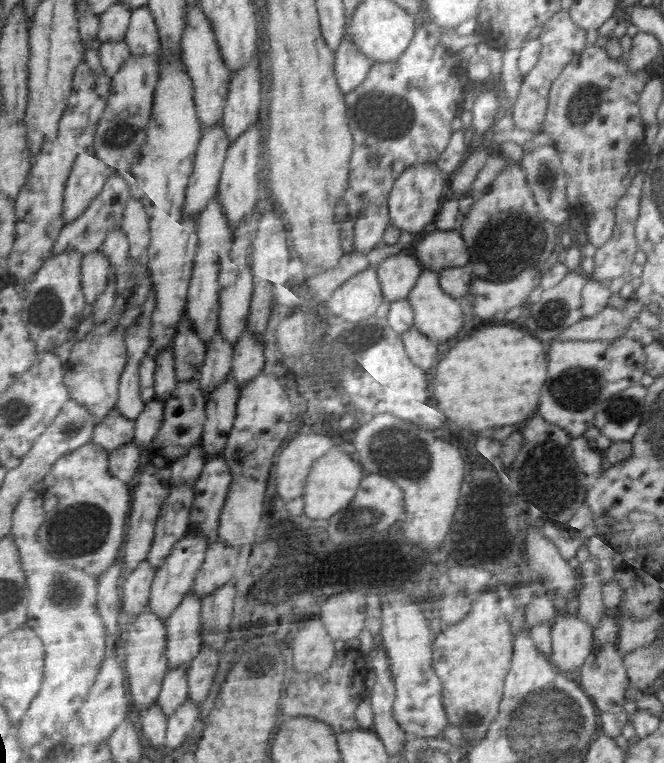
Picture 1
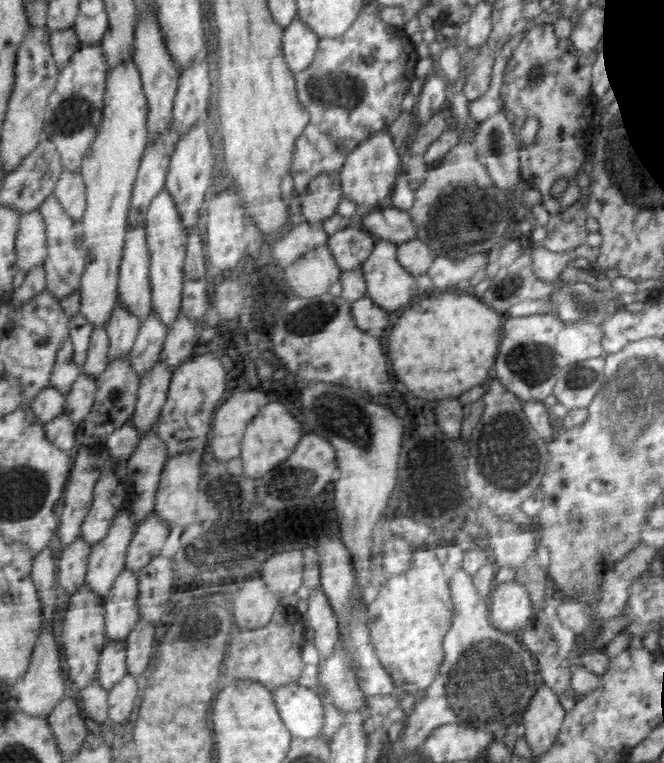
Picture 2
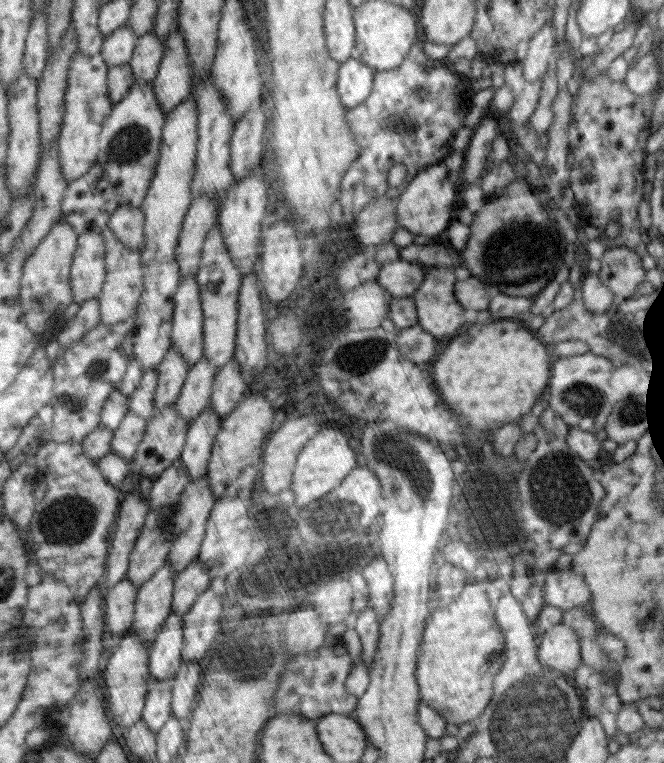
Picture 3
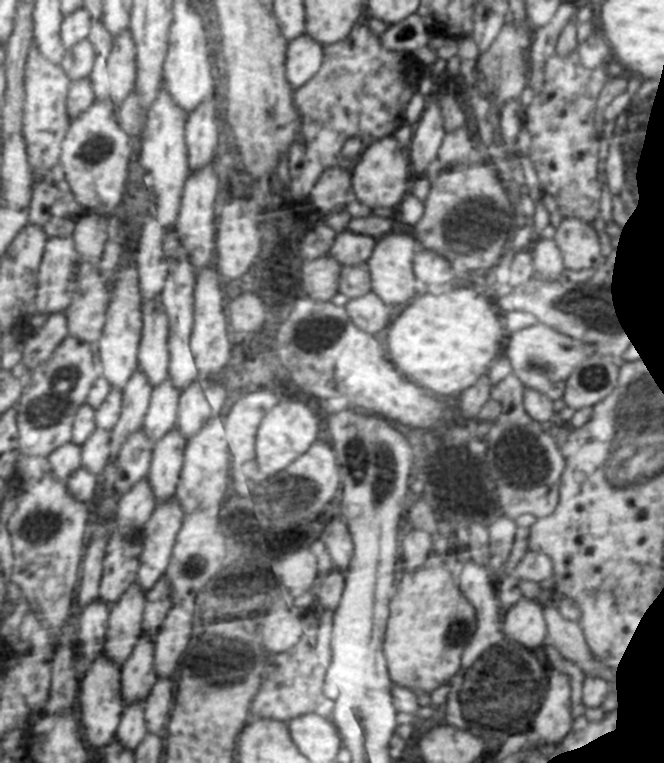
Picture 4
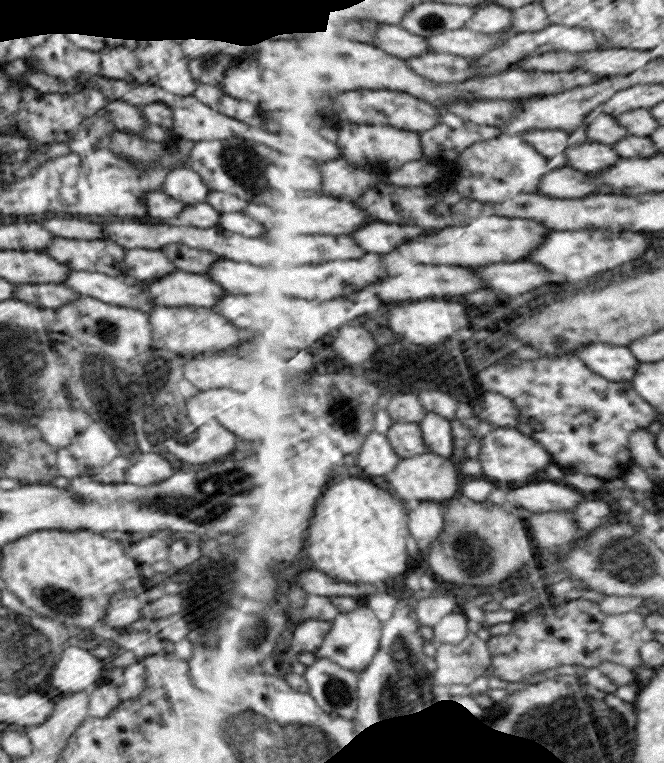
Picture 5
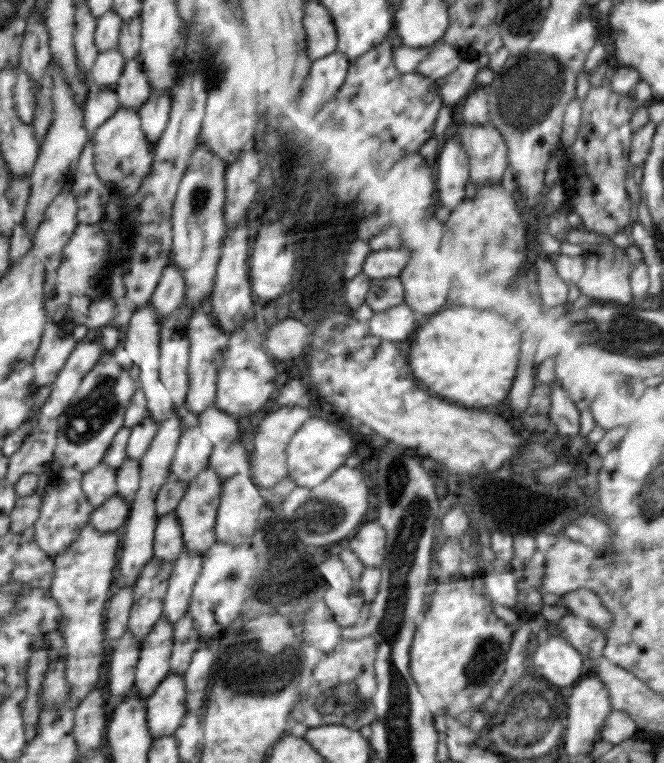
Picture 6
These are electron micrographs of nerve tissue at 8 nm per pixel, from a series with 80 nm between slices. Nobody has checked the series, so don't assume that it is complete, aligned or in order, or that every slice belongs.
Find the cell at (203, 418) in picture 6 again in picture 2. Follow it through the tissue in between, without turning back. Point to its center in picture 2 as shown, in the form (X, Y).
(181, 338)

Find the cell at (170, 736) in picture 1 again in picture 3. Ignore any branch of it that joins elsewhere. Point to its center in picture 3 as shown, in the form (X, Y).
(170, 738)

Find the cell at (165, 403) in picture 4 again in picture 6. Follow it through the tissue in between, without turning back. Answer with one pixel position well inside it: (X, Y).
(193, 454)

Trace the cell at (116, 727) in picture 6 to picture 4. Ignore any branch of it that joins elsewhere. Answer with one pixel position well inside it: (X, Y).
(102, 706)

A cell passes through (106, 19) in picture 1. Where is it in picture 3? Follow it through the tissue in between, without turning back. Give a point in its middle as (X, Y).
(118, 49)

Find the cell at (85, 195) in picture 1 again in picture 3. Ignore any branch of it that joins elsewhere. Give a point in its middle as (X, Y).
(87, 100)

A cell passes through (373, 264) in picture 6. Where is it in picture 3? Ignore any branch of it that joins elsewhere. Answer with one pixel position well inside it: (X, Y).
(403, 280)

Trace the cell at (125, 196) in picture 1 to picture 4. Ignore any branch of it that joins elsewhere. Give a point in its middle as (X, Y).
(54, 208)

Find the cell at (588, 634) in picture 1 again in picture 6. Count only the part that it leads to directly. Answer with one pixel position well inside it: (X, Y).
(559, 663)

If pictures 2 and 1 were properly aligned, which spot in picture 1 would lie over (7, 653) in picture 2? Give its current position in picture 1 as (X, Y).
(66, 688)

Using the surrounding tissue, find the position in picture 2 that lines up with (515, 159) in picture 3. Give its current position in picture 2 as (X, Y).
(457, 124)

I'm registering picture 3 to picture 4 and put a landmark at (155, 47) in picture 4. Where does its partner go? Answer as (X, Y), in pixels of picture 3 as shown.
(202, 69)

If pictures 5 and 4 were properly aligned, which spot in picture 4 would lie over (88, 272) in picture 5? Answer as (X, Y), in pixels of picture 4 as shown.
(133, 578)

